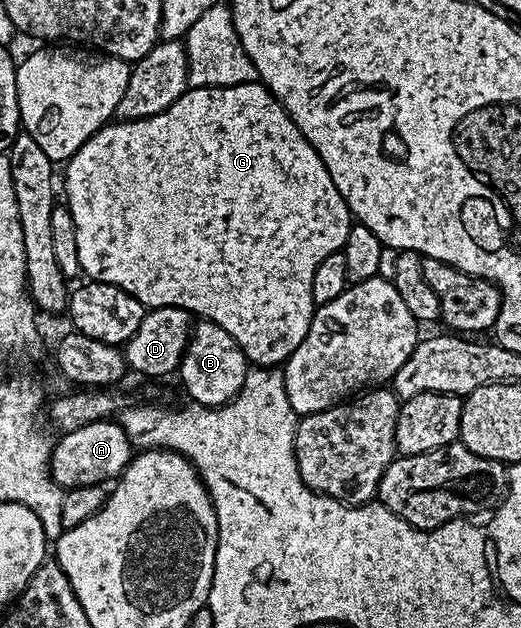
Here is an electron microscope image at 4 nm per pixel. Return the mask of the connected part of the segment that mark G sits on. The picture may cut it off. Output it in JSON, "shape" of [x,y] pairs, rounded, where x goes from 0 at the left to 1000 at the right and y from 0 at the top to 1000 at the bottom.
{"shape":[[[491,129],[449,137],[374,137],[357,142],[355,150],[328,166],[328,172],[298,185],[250,194],[217,191],[196,201],[144,240],[123,271],[123,320],[144,350],[144,389],[152,389],[152,420],[155,436],[165,444],[221,452],[236,459],[236,465],[259,471],[259,478],[282,490],[303,494],[315,487],[334,487],[363,495],[365,502],[384,503],[395,513],[411,513],[447,537],[486,583],[532,586],[555,575],[593,527],[593,454],[597,446],[605,446],[605,427],[612,427],[628,408],[649,403],[660,393],[674,342],[660,312],[651,299],[643,299],[643,287],[635,287],[620,255],[511,137]]]}

